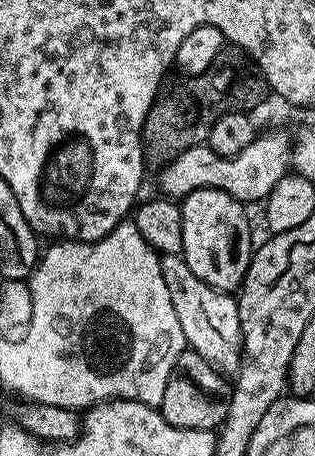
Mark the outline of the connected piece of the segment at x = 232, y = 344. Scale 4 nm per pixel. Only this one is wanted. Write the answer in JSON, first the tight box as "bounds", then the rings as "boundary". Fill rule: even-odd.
{"bounds":[161,255,241,376],"boundary":[[[161,255],[161,272],[167,293],[171,293],[171,305],[175,305],[175,317],[179,317],[179,325],[183,325],[186,344],[220,375],[236,376],[241,361],[241,326],[236,298],[199,281],[181,255]]]}

